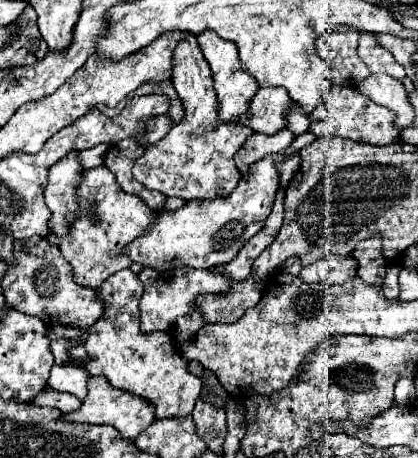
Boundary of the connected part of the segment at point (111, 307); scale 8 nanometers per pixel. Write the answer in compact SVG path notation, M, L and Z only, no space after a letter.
M123 269L109 277L97 291L97 299L103 303L101 319L89 329L85 349L89 363L85 369L91 375L103 375L113 387L137 395L155 405L155 419L185 417L193 411L201 393L203 381L187 371L187 361L175 351L167 333L143 333L139 329L139 299L143 295L143 283L139 277Z

